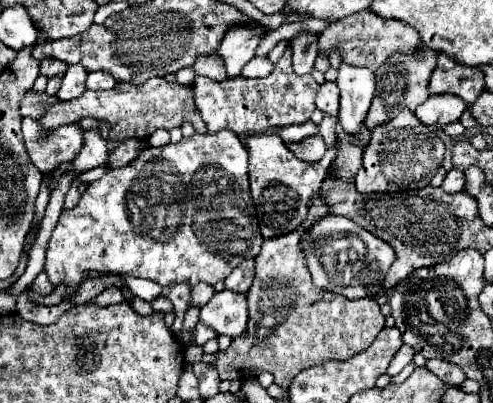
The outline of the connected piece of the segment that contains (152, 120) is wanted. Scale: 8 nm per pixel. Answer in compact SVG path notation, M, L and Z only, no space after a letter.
M162 77L148 79L142 85L130 85L130 83L118 83L110 91L84 91L80 99L66 101L66 103L54 103L46 107L46 115L38 121L46 131L56 129L66 123L76 123L82 117L96 117L110 125L108 135L108 153L116 149L126 139L146 139L156 129L174 129L182 127L182 123L192 123L198 133L208 133L206 123L202 123L202 117L198 115L198 109L194 107L192 87L170 83Z

